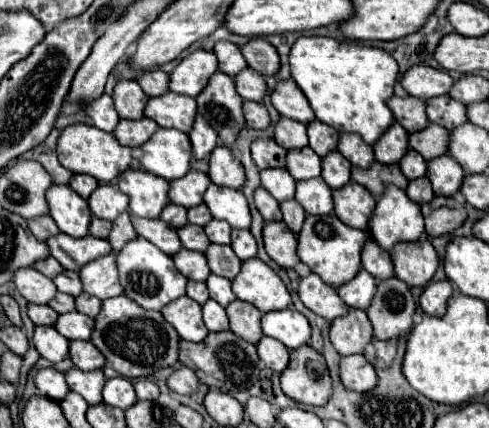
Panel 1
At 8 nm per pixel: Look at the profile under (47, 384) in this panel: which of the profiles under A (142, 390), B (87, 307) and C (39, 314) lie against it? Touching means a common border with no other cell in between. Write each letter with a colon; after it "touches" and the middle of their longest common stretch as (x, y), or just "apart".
A: apart
B: apart
C: apart

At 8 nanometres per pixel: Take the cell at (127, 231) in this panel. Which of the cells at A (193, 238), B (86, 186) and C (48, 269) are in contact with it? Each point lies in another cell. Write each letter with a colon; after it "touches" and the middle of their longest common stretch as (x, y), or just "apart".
A: apart
B: apart
C: apart

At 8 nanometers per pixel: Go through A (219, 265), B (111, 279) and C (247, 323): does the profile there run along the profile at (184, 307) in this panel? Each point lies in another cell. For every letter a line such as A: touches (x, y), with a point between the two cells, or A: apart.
A: apart
B: apart
C: apart

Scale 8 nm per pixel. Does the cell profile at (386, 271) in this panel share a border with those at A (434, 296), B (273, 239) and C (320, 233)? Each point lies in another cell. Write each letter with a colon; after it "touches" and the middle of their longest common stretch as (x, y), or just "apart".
A: apart
B: apart
C: touches (361, 252)

